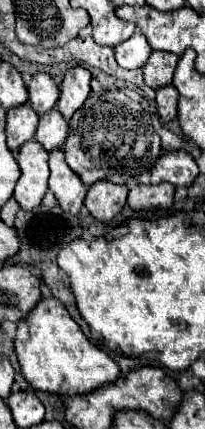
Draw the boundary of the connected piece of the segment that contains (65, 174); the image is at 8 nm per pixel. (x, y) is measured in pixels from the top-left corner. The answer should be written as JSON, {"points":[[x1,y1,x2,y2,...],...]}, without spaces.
{"points":[[54,150,50,154,50,182,48,182,50,192,56,196,60,208,72,216,78,216,82,206,84,206,84,196,86,196,86,186,72,174,68,164,64,162,64,152]]}

